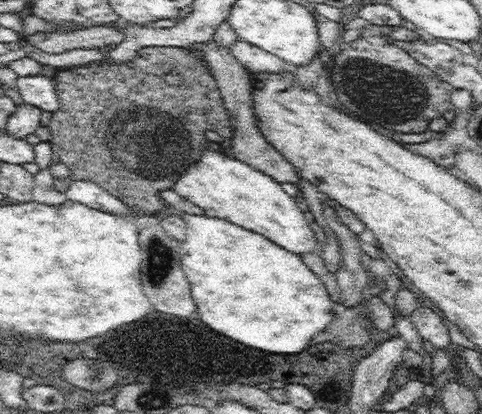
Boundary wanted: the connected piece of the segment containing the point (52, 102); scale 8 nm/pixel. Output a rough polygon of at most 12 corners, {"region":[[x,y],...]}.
{"region":[[18,77],[25,103],[43,111],[59,110],[53,77]]}

